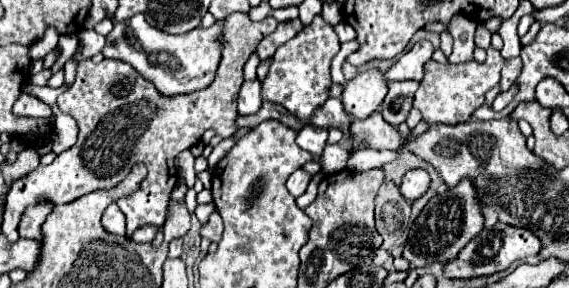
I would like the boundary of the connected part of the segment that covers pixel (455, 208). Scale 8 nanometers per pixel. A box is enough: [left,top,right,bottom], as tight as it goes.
[404,178,484,268]

